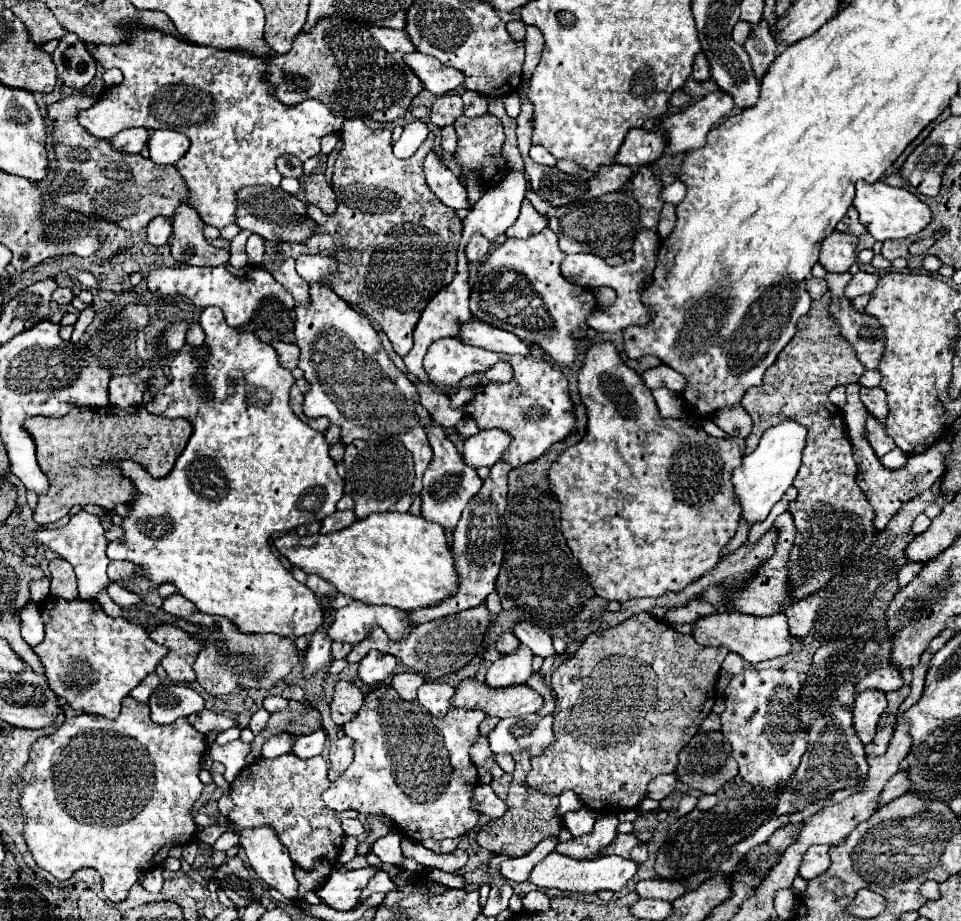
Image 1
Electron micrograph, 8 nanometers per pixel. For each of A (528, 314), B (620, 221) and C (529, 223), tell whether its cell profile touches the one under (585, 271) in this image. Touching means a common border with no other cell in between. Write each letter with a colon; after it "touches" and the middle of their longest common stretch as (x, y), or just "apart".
A: touches (569, 280)
B: touches (587, 252)
C: apart

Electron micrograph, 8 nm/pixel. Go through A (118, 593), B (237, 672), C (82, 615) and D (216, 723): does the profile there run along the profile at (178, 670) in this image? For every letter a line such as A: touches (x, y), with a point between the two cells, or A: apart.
A: apart
B: touches (195, 660)
C: touches (160, 644)
D: apart

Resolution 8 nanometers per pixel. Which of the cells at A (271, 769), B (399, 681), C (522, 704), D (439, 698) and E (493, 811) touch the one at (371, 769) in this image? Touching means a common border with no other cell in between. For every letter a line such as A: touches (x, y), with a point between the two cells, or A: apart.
A: touches (332, 807)
B: touches (399, 695)
C: touches (470, 709)
D: touches (429, 711)
E: touches (472, 799)

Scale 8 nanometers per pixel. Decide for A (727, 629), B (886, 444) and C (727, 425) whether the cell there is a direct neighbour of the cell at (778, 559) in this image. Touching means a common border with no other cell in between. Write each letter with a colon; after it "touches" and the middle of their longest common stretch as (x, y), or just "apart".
A: touches (753, 614)
B: apart
C: apart

